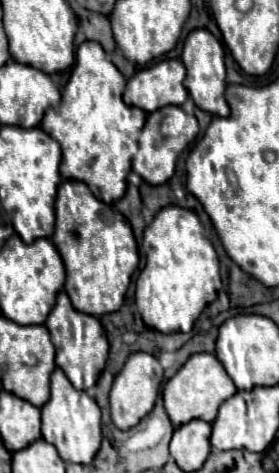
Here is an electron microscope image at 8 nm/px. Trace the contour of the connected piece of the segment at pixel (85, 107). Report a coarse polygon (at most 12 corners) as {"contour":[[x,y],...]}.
{"contour":[[83,42],[57,110],[61,176],[125,194],[147,117],[99,42]]}

